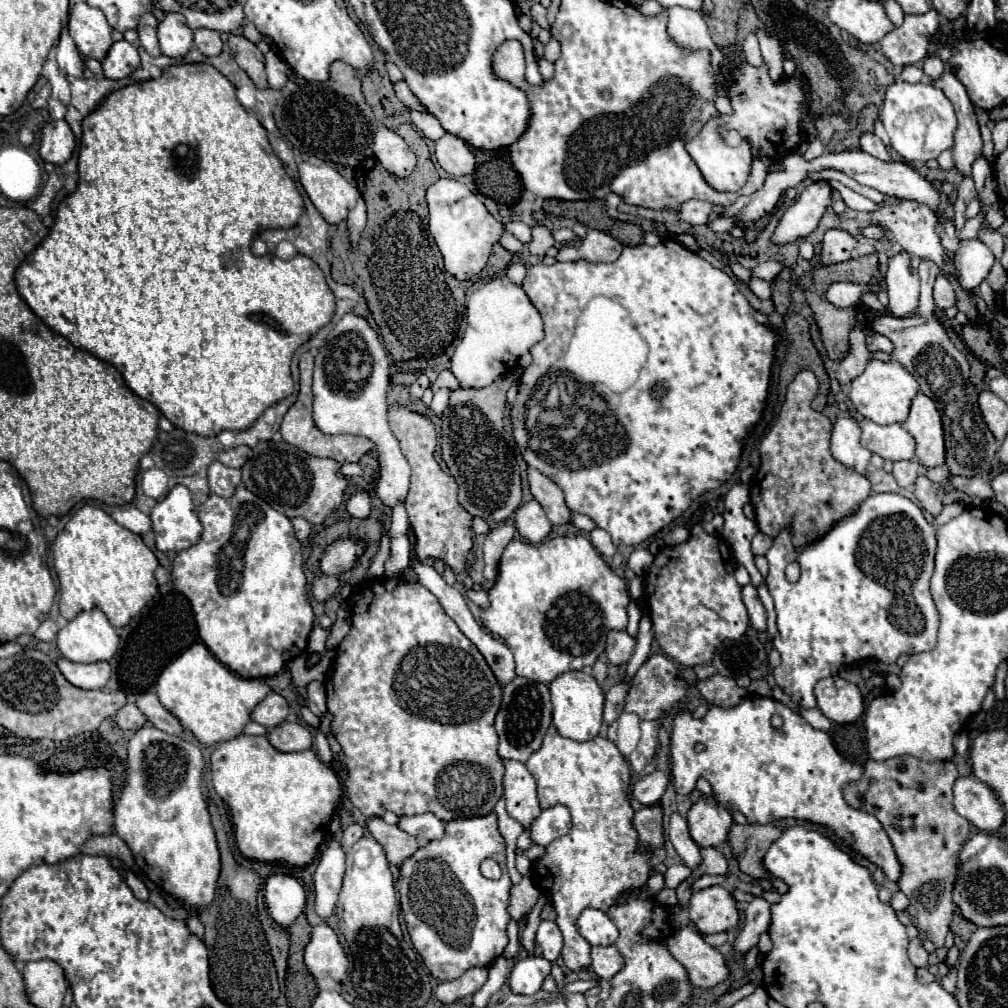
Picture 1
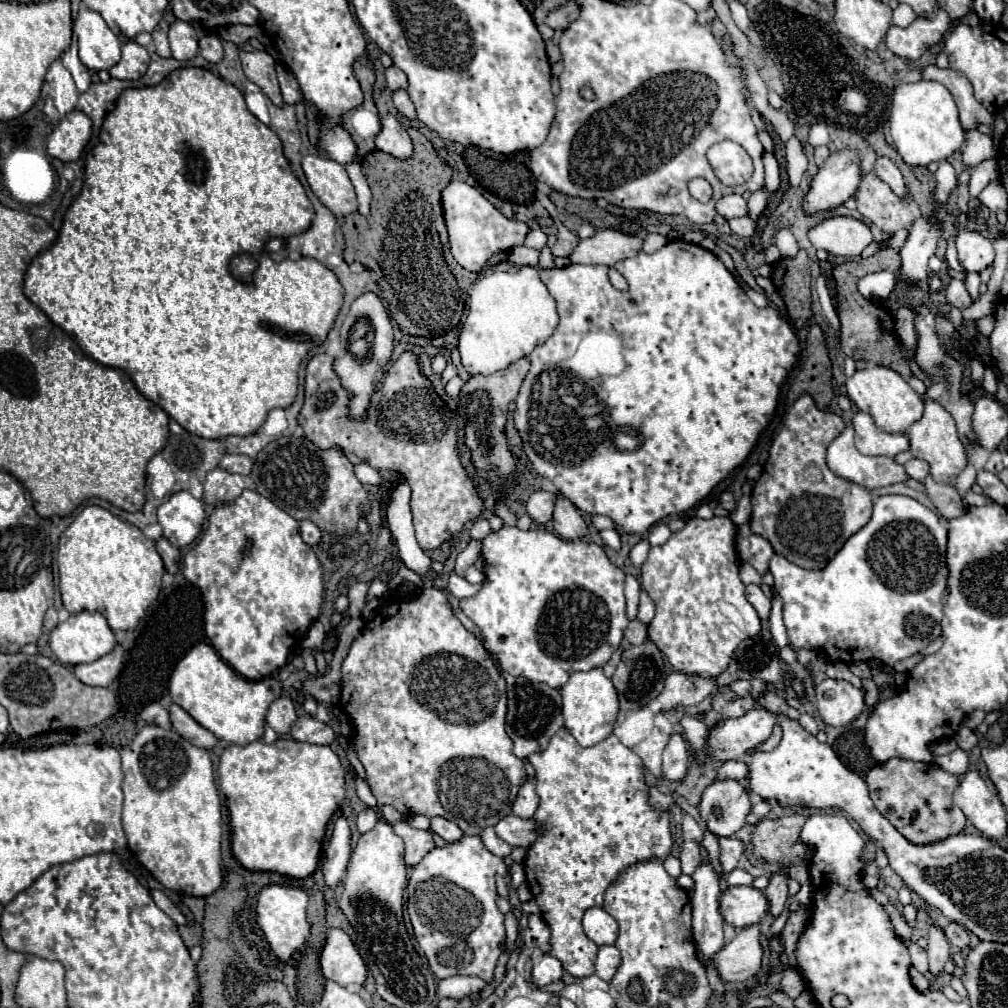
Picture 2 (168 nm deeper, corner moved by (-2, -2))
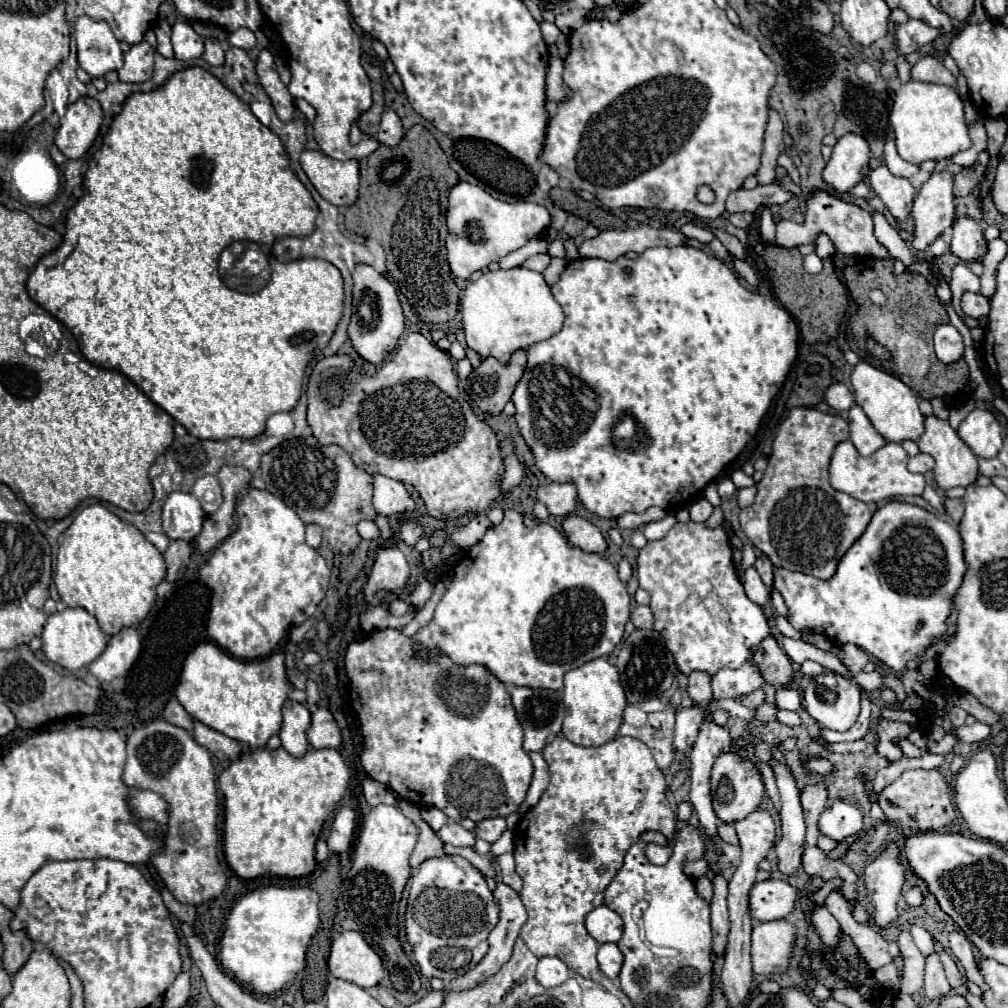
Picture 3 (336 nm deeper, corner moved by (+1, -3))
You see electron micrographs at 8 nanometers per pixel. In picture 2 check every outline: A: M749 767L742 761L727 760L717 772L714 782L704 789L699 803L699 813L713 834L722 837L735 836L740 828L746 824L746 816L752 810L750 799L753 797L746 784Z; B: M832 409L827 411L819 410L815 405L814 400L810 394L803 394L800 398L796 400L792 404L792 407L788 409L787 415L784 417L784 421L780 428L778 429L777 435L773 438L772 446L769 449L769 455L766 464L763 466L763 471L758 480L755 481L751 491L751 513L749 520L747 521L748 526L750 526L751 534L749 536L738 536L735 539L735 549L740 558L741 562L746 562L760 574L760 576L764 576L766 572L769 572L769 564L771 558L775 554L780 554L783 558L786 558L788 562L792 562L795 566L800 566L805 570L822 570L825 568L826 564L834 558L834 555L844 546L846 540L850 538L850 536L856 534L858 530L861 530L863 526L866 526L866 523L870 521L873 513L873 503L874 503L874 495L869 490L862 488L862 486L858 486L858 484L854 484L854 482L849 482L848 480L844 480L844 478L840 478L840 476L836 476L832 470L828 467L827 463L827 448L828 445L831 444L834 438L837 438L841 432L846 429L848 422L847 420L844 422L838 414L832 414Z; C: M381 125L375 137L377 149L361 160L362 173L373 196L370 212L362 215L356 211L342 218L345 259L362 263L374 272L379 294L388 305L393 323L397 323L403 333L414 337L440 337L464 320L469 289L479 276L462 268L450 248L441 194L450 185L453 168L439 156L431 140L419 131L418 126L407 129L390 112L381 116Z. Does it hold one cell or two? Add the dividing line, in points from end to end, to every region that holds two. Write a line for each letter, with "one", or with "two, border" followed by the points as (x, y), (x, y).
A: two, border (715, 779), (729, 777), (744, 782)
B: two, border (751, 534), (761, 535), (775, 553)
C: two, border (407, 129), (412, 145), (412, 152), (408, 157), (396, 157), (377, 149)

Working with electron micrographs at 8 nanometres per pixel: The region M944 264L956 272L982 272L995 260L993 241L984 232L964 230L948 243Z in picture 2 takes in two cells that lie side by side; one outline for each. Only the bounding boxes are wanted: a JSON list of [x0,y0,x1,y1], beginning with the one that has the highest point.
[[955,230,995,272],[944,241,965,272]]

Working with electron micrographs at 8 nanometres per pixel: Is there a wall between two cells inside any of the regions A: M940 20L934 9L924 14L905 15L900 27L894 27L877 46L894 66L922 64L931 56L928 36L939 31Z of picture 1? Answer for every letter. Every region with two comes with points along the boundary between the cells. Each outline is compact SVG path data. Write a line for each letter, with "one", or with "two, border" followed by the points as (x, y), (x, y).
A: one

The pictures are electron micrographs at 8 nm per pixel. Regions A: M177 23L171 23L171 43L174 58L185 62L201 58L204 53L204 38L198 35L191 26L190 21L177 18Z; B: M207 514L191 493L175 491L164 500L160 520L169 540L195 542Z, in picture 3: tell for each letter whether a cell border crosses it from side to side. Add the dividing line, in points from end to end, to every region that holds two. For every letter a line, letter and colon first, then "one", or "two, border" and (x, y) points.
A: one
B: one

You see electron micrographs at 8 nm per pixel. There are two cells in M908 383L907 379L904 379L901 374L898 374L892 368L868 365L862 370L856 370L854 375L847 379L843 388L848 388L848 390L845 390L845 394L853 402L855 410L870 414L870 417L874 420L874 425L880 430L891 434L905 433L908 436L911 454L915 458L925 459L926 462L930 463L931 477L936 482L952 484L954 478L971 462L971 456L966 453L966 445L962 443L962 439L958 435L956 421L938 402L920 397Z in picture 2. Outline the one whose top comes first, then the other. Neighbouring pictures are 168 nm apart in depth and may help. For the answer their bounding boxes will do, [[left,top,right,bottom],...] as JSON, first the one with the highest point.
[[843,365,925,434],[905,398,971,484]]

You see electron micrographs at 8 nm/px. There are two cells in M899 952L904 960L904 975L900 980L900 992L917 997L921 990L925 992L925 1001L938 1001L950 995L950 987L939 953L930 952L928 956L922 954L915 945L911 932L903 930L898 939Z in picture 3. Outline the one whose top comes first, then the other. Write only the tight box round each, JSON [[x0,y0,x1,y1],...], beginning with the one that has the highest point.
[[898,930,926,997],[924,951,950,1001]]

